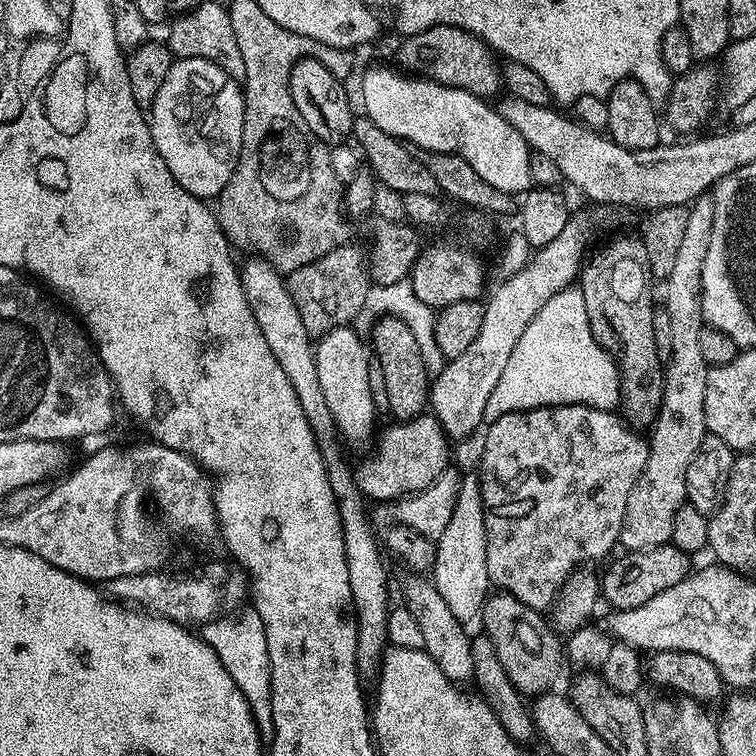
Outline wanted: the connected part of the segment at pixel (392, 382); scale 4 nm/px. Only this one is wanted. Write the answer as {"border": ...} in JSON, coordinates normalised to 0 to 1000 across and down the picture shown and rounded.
{"border":[[[504,418],[491,430],[491,434],[489,460],[496,476],[505,479],[517,554],[533,558],[545,556],[549,550],[562,549],[567,538],[569,493],[558,474],[558,463],[553,463],[553,447],[548,447],[542,431],[537,431],[537,426],[532,426],[525,418]]]}

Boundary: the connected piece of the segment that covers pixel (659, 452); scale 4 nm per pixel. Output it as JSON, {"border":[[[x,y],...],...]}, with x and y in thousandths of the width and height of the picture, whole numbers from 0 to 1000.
{"border":[[[927,262],[917,265],[910,275],[910,287],[907,288],[907,310],[902,313],[902,320],[897,329],[897,341],[892,345],[892,357],[886,357],[881,372],[884,380],[884,393],[876,397],[877,406],[884,407],[886,415],[888,442],[892,451],[890,474],[881,483],[881,496],[878,500],[878,537],[868,546],[868,558],[860,567],[860,583],[857,591],[857,606],[854,616],[849,622],[849,627],[844,632],[844,638],[839,643],[839,648],[833,648],[833,664],[828,664],[828,685],[825,687],[825,702],[820,705],[819,718],[827,720],[827,726],[831,730],[848,730],[852,725],[869,725],[877,720],[885,718],[892,701],[892,680],[897,680],[897,675],[907,665],[910,660],[910,649],[907,648],[907,632],[915,622],[915,608],[921,604],[921,597],[926,593],[926,586],[931,583],[931,578],[938,575],[937,565],[934,563],[934,500],[937,499],[938,483],[929,474],[927,448],[929,435],[934,431],[931,422],[931,411],[929,410],[929,399],[926,398],[926,386],[929,384],[929,352],[934,352],[934,336],[939,331],[939,310],[944,304],[944,267],[940,262]]]}

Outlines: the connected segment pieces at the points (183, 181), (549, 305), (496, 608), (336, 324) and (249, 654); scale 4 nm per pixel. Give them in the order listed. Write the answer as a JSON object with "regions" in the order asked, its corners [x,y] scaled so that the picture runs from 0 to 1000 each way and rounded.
{"regions":[[[[229,78],[224,89],[224,95],[218,101],[218,107],[209,118],[209,126],[198,139],[198,163],[201,165],[201,181],[204,183],[204,193],[212,197],[212,208],[214,214],[220,214],[225,220],[225,225],[233,229],[233,239],[235,246],[241,246],[251,257],[266,262],[290,261],[291,253],[296,249],[298,238],[304,235],[307,229],[307,218],[315,214],[317,208],[317,176],[320,173],[320,116],[310,103],[304,103],[304,98],[299,98],[299,93],[288,90],[283,82],[276,79],[239,79]]],[[[755,378],[733,389],[692,438],[643,534],[640,554],[649,558],[664,548],[733,534],[774,534],[808,545],[819,532],[820,489],[810,470],[783,444],[775,399],[770,399],[766,380]]],[[[657,782],[640,795],[639,835],[653,849],[664,886],[669,886],[675,902],[680,902],[694,923],[708,923],[726,914],[749,882],[749,857],[739,847],[737,832],[714,815],[718,813],[710,806],[696,802],[696,796],[685,796],[685,791],[672,783]]],[[[470,321],[451,324],[437,336],[410,347],[399,356],[402,365],[402,397],[396,398],[399,426],[409,444],[422,447],[437,437],[452,434],[467,427],[470,418],[481,411],[481,401],[489,380],[489,354],[484,348],[484,333],[470,328]]],[[[328,810],[320,817],[316,815],[294,815],[282,821],[275,821],[267,831],[267,845],[271,852],[278,853],[290,873],[299,882],[300,890],[308,897],[311,906],[319,913],[332,935],[333,947],[343,960],[344,972],[348,978],[358,978],[361,968],[361,937],[360,909],[357,907],[357,868],[352,853],[351,831],[336,810]]]]}

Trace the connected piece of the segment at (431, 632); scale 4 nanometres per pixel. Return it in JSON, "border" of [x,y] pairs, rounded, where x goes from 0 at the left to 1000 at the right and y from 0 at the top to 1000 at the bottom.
{"border":[[[558,759],[536,761],[533,803],[540,804],[542,812],[553,823],[558,833],[562,851],[560,861],[566,864],[574,876],[579,876],[579,886],[590,892],[590,897],[599,902],[608,899],[623,901],[627,892],[627,865],[624,864],[624,848],[622,836],[618,836],[615,827],[590,802],[585,786],[579,786],[575,772]]]}

